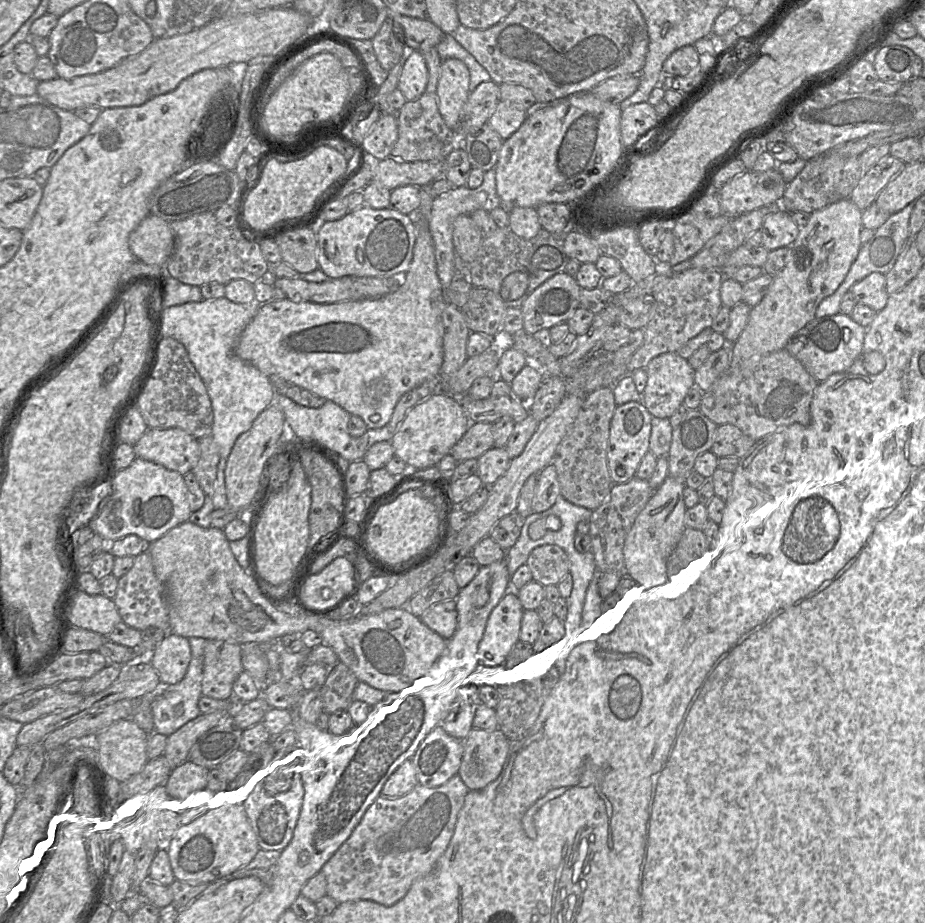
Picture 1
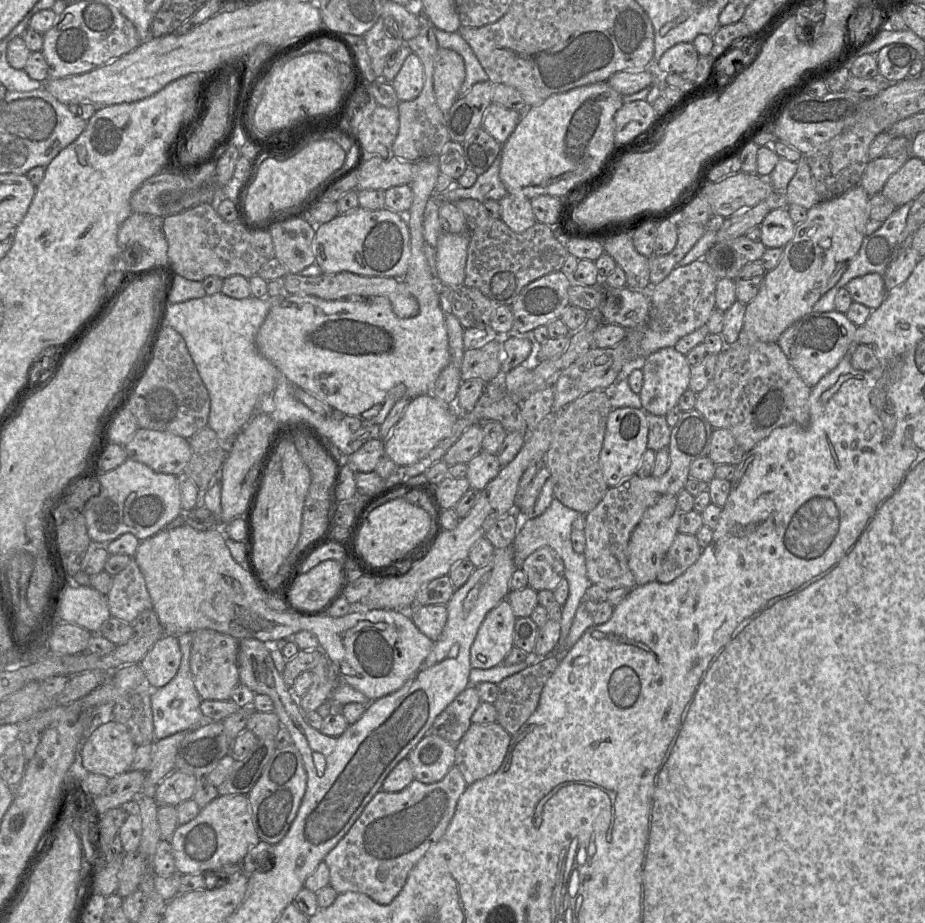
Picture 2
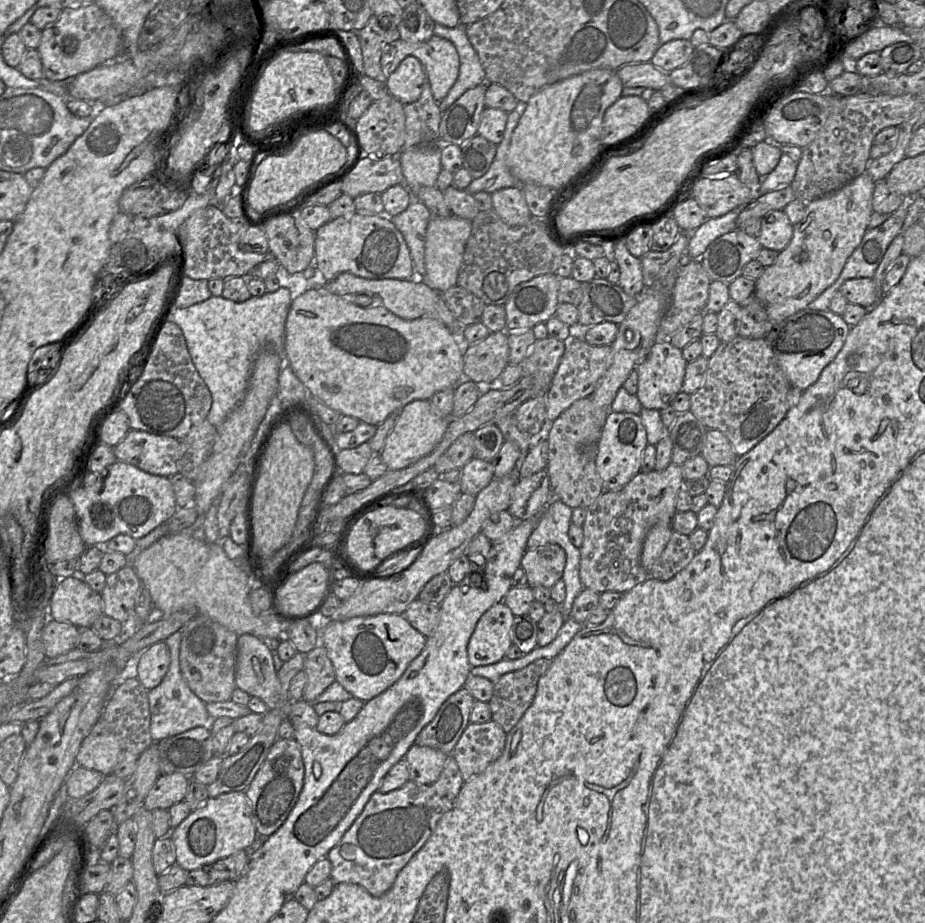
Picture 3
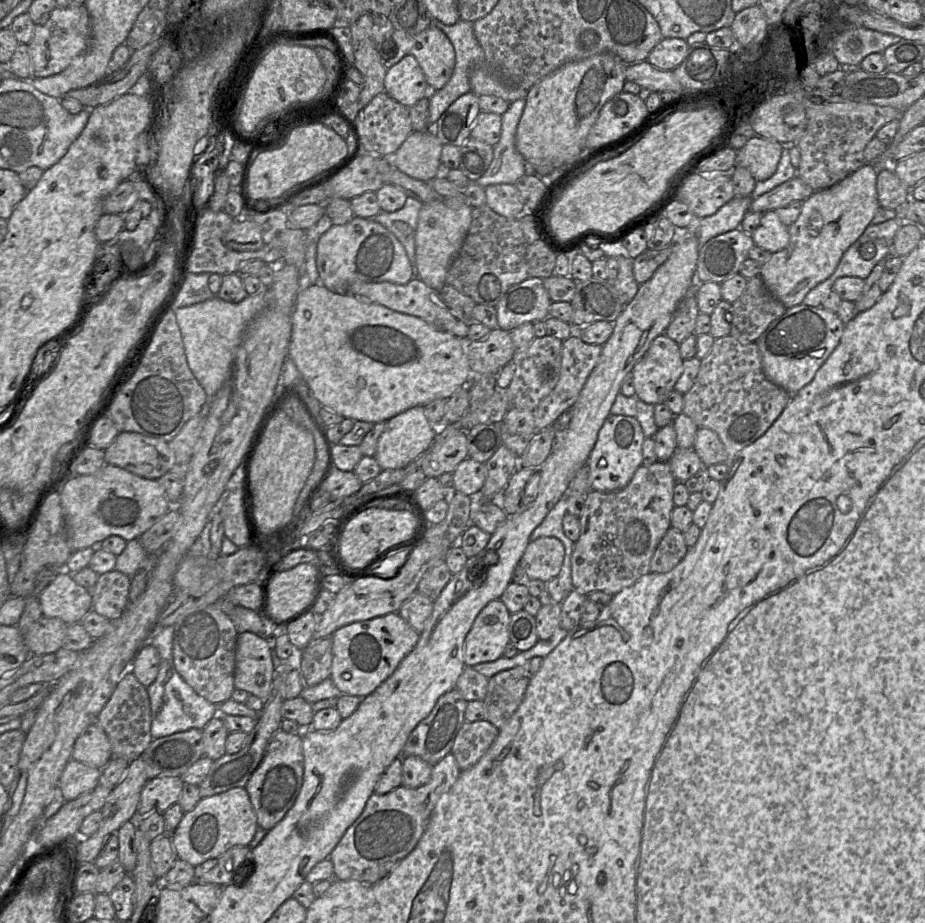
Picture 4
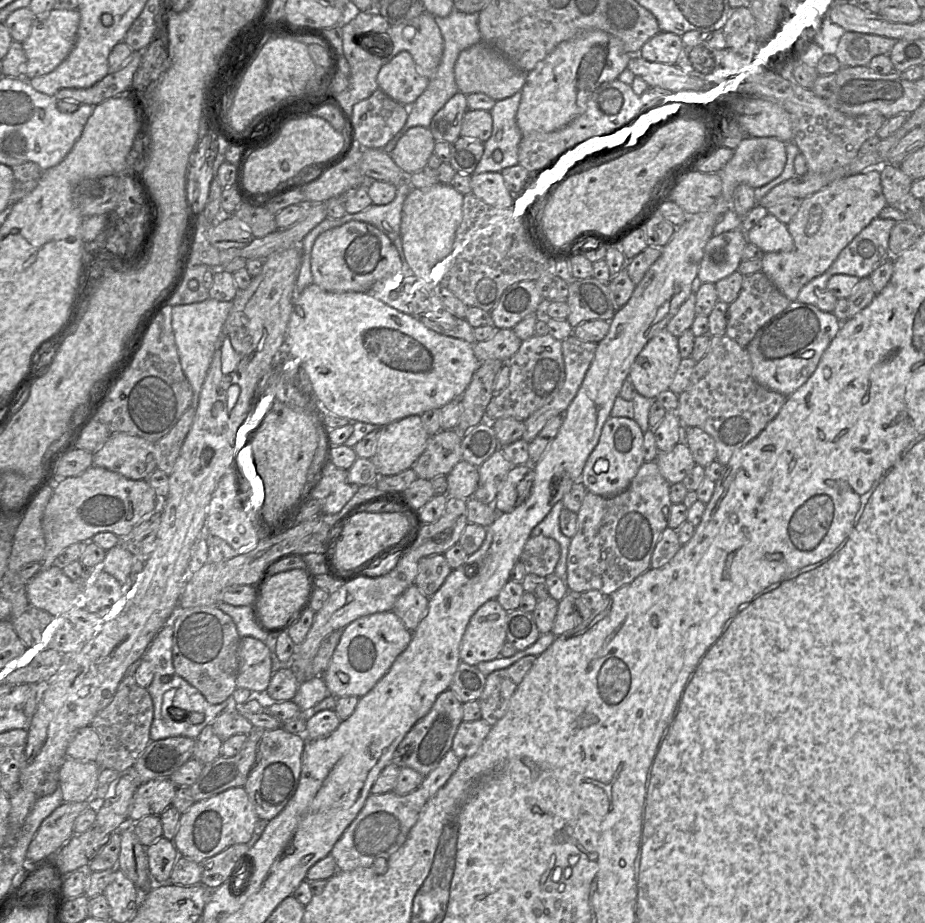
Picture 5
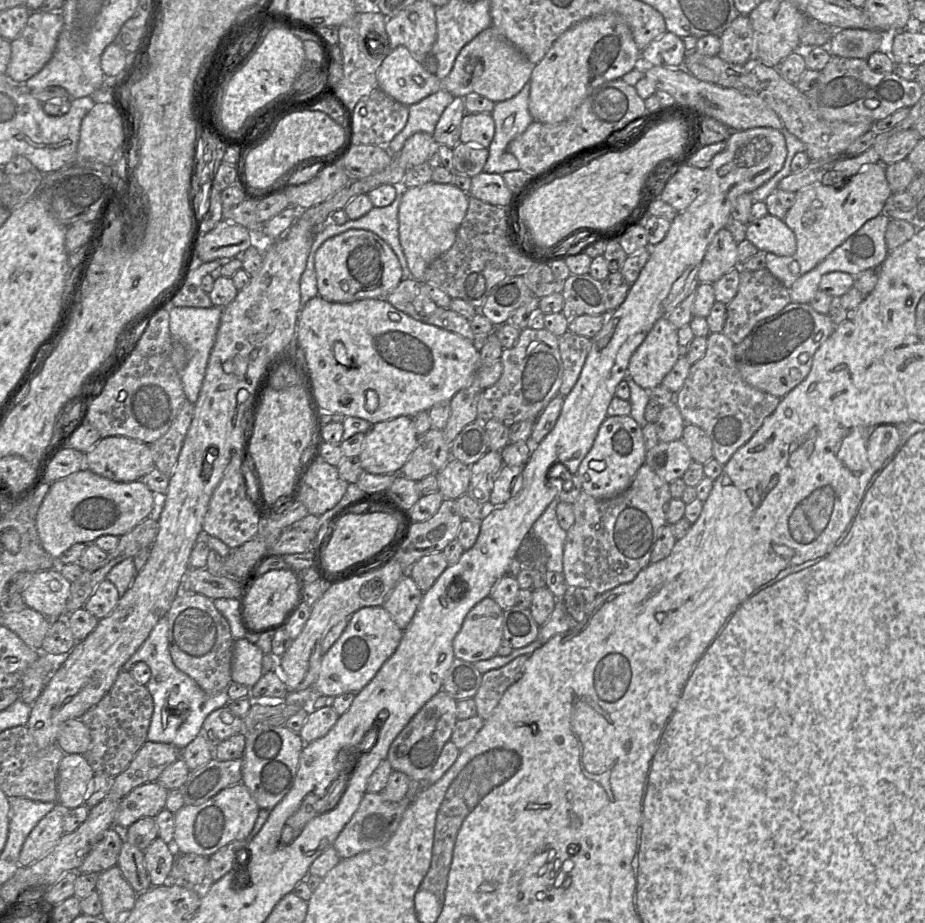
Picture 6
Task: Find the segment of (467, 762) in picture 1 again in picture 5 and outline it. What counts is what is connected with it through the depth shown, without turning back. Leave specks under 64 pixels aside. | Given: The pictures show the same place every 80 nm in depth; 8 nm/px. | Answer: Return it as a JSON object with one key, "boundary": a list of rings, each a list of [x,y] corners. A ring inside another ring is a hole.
{"boundary":[[[483,719],[462,721],[454,736],[451,750],[459,759],[474,755],[491,730],[491,726]]]}

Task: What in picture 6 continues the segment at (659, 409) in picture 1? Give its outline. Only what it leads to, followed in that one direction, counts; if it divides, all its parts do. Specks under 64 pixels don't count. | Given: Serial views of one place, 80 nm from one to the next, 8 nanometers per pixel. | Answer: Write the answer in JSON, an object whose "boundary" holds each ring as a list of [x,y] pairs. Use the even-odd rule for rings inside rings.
{"boundary":[[[667,318],[658,319],[630,358],[628,375],[645,390],[661,385],[680,357],[678,329]]]}

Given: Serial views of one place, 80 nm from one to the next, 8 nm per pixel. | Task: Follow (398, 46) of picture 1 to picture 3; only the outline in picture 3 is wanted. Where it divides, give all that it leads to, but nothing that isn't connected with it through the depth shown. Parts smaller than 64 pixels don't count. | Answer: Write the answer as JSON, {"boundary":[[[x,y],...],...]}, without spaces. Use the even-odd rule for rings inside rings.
{"boundary":[[[372,15],[366,26],[355,33],[361,45],[364,74],[386,83],[387,77],[381,67],[382,51],[387,44],[400,39],[398,29],[384,30],[379,24],[378,17]]]}

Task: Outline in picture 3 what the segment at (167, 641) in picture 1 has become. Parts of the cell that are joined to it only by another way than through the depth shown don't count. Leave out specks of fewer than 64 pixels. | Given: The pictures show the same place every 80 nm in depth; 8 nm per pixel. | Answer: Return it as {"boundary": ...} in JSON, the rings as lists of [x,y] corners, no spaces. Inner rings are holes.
{"boundary":[[[164,641],[146,647],[136,666],[136,678],[147,689],[157,687],[165,677],[171,661],[170,651]]]}

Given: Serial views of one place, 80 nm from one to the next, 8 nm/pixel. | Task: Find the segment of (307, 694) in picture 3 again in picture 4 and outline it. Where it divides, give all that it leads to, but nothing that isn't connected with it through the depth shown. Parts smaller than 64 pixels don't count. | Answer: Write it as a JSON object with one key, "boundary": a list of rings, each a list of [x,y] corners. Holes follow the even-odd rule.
{"boundary":[[[332,637],[312,641],[302,651],[300,673],[304,687],[315,686],[330,678],[332,668]]]}

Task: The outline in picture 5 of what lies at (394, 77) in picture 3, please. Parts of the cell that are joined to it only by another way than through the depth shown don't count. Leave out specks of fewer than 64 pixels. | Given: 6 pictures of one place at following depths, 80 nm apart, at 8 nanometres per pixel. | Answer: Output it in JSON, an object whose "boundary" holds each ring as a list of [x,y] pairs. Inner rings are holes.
{"boundary":[[[402,51],[378,73],[379,89],[404,106],[411,106],[427,89],[430,80],[419,73],[411,54]]]}

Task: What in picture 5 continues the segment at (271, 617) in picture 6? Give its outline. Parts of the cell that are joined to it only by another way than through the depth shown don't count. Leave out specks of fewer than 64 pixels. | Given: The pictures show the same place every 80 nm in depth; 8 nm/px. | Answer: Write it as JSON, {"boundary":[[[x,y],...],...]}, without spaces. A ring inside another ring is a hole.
{"boundary":[[[301,569],[269,573],[258,582],[251,603],[258,622],[264,626],[284,624],[307,591],[307,577]]]}

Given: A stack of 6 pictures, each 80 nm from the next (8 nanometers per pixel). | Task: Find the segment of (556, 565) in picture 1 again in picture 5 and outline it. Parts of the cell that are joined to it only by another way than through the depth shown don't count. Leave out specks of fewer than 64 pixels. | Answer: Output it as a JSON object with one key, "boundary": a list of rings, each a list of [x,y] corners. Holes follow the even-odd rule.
{"boundary":[[[540,535],[529,537],[520,555],[519,562],[521,562],[524,565],[526,573],[531,573],[539,577],[546,578],[547,576],[554,573],[559,558],[559,543],[550,537]]]}

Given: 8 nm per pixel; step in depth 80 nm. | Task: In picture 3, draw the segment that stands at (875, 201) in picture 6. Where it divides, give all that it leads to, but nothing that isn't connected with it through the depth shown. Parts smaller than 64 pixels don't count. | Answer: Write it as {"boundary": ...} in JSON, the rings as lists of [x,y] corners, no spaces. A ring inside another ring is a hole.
{"boundary":[[[866,170],[835,192],[815,199],[806,205],[803,218],[793,226],[790,243],[779,252],[774,264],[766,267],[756,281],[754,295],[764,306],[769,320],[777,324],[808,307],[839,277],[847,259],[859,245],[868,229],[873,213],[872,195],[875,182]]]}

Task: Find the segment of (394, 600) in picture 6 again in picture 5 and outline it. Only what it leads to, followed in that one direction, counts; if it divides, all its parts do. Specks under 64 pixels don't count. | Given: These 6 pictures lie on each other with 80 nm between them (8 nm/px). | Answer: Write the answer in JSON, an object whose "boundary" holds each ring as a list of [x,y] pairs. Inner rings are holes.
{"boundary":[[[413,584],[395,602],[392,612],[412,633],[419,623],[427,616],[429,598]]]}

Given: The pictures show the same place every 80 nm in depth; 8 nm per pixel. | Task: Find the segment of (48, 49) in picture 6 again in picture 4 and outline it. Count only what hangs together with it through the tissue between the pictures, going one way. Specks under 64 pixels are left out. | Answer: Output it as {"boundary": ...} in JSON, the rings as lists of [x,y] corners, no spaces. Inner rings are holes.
{"boundary":[[[84,5],[57,7],[47,16],[45,24],[35,24],[33,37],[28,44],[34,77],[46,78],[64,71],[87,49],[91,31],[91,18]]]}

